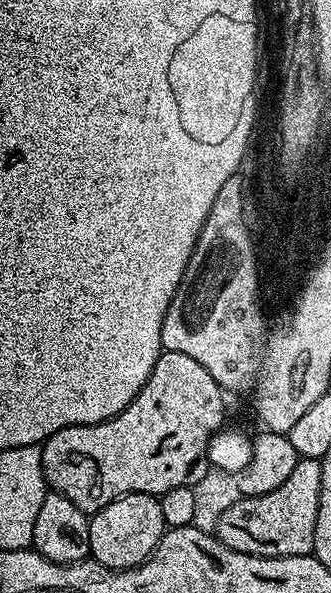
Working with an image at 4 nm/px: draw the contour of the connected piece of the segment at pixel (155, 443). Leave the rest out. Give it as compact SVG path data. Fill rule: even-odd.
M163 351L144 389L140 389L137 397L115 419L92 425L65 427L52 433L52 437L41 444L42 472L47 488L62 494L78 509L93 513L104 509L122 495L144 493L161 497L166 491L193 485L207 471L208 463L204 456L210 439L224 427L222 418L226 415L226 403L222 395L223 388L219 387L212 373L200 365L200 361L184 357L184 353Z

